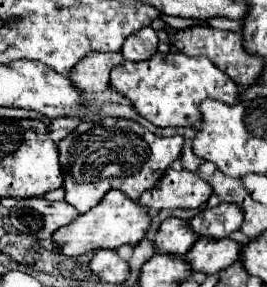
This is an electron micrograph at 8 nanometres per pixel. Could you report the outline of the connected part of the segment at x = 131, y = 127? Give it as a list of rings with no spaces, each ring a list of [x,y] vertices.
[[[99,119],[81,121],[65,139],[57,143],[59,165],[63,173],[65,201],[79,213],[87,213],[111,189],[123,191],[137,201],[143,191],[153,187],[167,167],[181,155],[183,141],[177,137],[157,137],[135,121]]]

